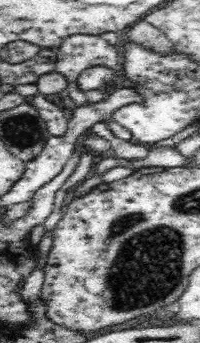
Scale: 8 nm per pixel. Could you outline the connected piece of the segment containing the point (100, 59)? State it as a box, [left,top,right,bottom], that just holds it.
[55,34,122,82]

